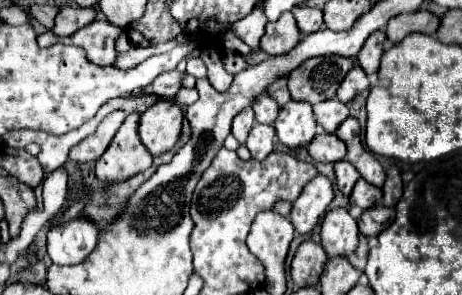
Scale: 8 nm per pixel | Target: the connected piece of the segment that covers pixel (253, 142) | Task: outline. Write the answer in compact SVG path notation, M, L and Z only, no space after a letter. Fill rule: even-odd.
M254 124L250 136L246 140L246 148L250 150L254 160L264 160L274 150L274 128L266 124Z

